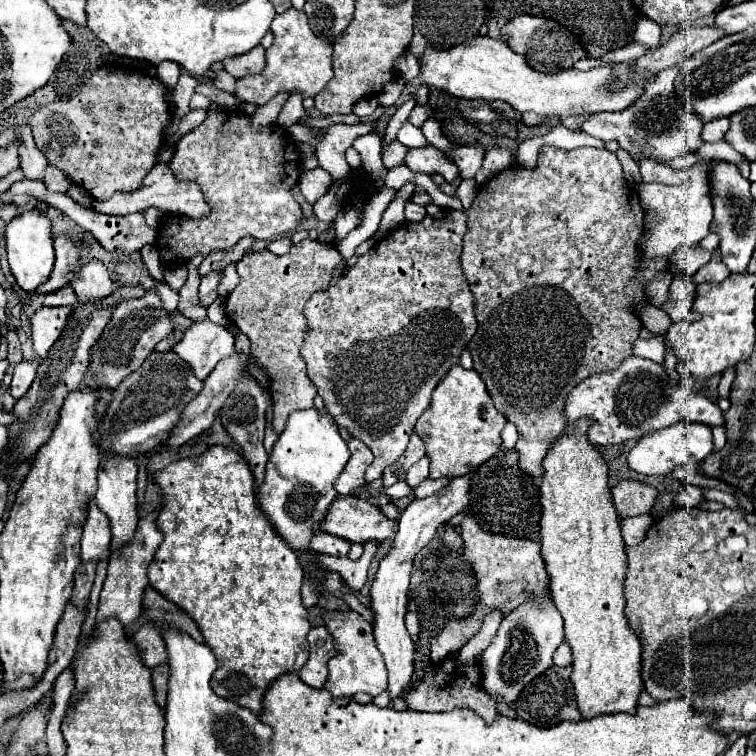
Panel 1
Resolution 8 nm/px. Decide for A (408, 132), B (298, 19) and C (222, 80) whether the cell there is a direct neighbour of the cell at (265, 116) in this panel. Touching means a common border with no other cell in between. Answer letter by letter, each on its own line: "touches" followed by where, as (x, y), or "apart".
A: apart
B: touches (275, 96)
C: apart

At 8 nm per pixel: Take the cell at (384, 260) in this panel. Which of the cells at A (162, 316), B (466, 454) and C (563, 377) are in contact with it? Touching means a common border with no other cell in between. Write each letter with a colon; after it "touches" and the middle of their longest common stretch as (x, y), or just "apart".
A: apart
B: touches (431, 395)
C: touches (467, 281)

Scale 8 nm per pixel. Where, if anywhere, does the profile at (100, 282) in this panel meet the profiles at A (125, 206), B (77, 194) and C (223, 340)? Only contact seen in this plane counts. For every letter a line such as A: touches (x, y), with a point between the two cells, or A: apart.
A: apart
B: apart
C: apart

